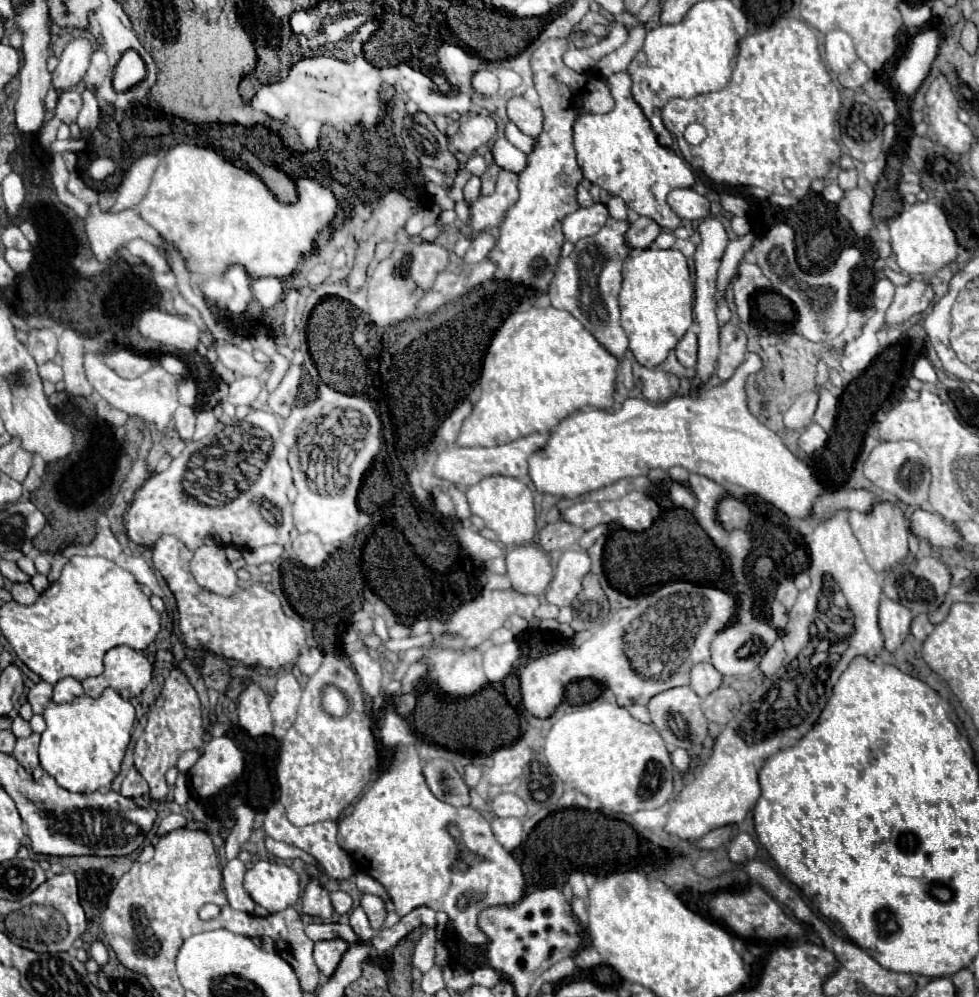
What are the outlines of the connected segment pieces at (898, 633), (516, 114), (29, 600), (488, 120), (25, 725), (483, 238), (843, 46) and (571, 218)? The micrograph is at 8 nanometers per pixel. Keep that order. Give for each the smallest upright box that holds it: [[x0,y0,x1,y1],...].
[[879,598,913,652],[507,96,543,138],[11,584,39,606],[453,114,497,156],[13,716,31,738],[465,232,495,264],[825,30,857,74],[563,204,609,242]]

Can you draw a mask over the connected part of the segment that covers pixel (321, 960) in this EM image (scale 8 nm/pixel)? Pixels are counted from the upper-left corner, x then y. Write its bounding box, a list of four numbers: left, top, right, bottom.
[315,938,347,978]

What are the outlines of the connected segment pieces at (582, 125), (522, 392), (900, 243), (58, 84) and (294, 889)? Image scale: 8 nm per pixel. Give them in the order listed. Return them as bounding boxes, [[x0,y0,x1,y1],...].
[[573,72,695,230],[457,308,619,446],[887,202,959,274],[53,36,93,92],[243,860,301,912]]

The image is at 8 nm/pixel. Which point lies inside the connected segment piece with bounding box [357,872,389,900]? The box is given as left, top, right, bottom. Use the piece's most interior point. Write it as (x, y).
(367, 885)

